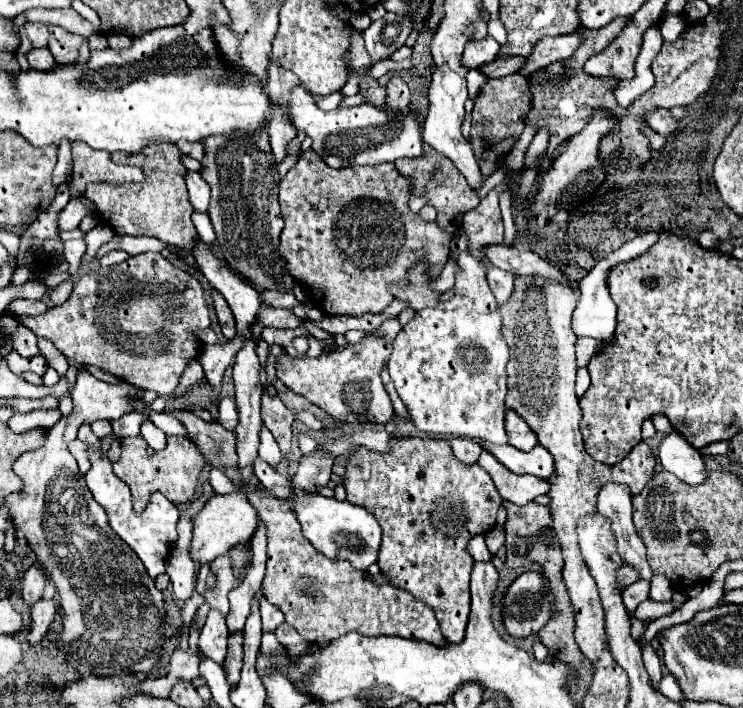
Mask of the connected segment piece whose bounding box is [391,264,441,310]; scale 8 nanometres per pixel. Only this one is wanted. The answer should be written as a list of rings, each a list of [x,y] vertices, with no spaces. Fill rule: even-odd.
[[[417,264],[413,266],[409,272],[407,272],[407,278],[409,278],[409,284],[403,286],[403,288],[397,288],[393,286],[391,292],[393,292],[393,298],[395,300],[401,300],[401,302],[407,302],[409,308],[413,310],[423,310],[423,308],[435,308],[439,304],[439,298],[441,298],[441,292],[433,290],[429,284],[431,284],[431,276],[427,274],[429,266],[427,264]]]

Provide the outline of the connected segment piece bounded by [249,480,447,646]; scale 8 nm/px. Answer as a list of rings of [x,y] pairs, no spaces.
[[[253,480],[253,484],[257,490],[249,492],[249,502],[257,508],[259,518],[263,518],[269,540],[263,596],[285,614],[285,622],[291,624],[301,638],[309,644],[323,646],[355,630],[363,636],[401,636],[447,646],[435,612],[427,604],[401,588],[373,582],[365,570],[355,570],[345,560],[329,560],[317,552],[303,536],[293,510],[289,510],[283,500],[271,496],[271,492],[265,492],[259,482]]]

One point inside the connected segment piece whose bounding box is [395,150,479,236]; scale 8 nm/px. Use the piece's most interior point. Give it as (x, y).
(435, 177)

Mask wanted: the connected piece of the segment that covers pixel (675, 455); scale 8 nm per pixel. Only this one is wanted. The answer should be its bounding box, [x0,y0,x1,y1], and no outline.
[657,432,705,484]

